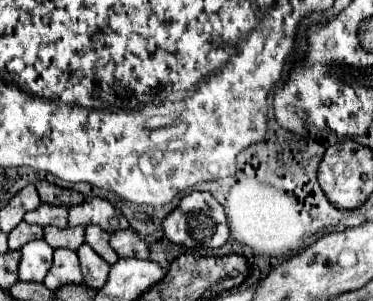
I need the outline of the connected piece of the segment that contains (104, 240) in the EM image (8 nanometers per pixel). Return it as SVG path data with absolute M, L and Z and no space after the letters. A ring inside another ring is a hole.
M91 224L91 226L87 228L87 232L85 232L85 242L87 242L107 264L115 264L115 262L119 260L119 256L117 256L117 252L109 246L109 236L111 236L109 232L105 232L103 228Z

